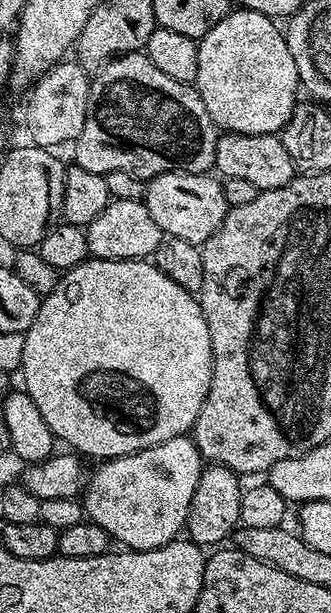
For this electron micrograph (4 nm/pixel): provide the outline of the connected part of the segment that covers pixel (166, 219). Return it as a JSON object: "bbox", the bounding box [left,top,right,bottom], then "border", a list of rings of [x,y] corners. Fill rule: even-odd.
{"bbox":[143,173,230,246],"border":[[[163,173],[151,178],[144,191],[143,203],[165,235],[186,239],[198,246],[203,246],[210,235],[214,235],[230,208],[223,184],[208,173]]]}

